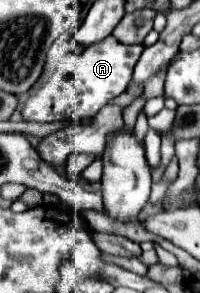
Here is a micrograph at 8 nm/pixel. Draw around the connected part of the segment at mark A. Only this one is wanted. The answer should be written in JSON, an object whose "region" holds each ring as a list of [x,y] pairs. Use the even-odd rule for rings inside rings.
{"region":[[[108,36],[94,46],[82,50],[80,54],[65,54],[60,59],[46,60],[43,72],[37,82],[28,91],[26,100],[22,108],[22,118],[32,120],[32,122],[56,122],[56,120],[84,120],[84,118],[94,118],[96,112],[106,106],[112,98],[122,94],[130,80],[132,80],[132,68],[138,62],[140,54],[144,50],[144,44],[122,44],[114,36]]]}

